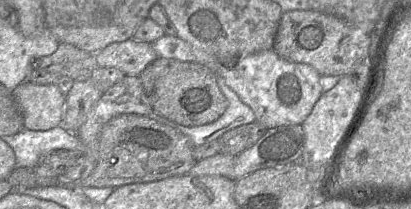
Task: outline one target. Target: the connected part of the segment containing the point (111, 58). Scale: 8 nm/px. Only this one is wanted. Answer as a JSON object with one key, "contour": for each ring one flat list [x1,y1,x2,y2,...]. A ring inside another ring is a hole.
{"contour":[[134,38,111,43,94,54,96,66,113,67,129,76,139,76,157,57,151,43]]}

